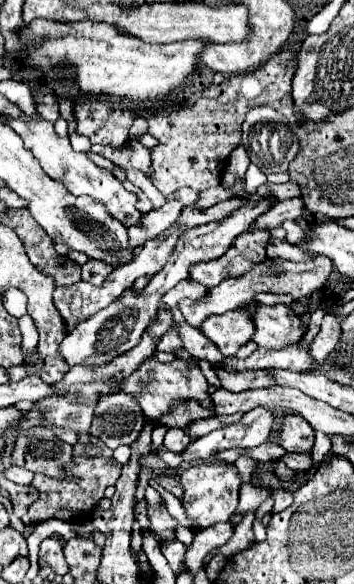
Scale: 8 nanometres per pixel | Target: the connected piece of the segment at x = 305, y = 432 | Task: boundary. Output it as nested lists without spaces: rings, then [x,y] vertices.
[[[289,414],[281,426],[281,446],[285,450],[297,450],[309,454],[315,444],[315,432],[309,422],[299,414]]]

